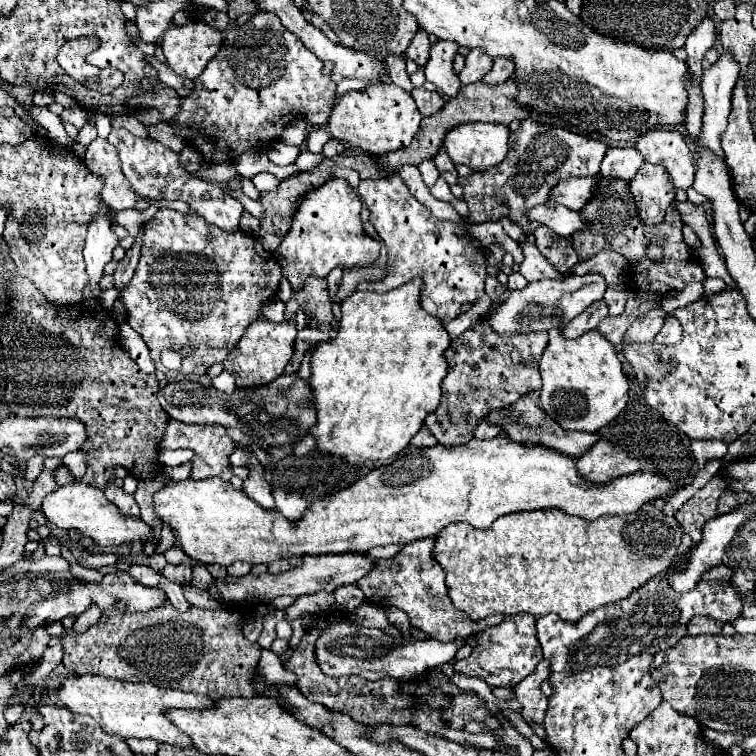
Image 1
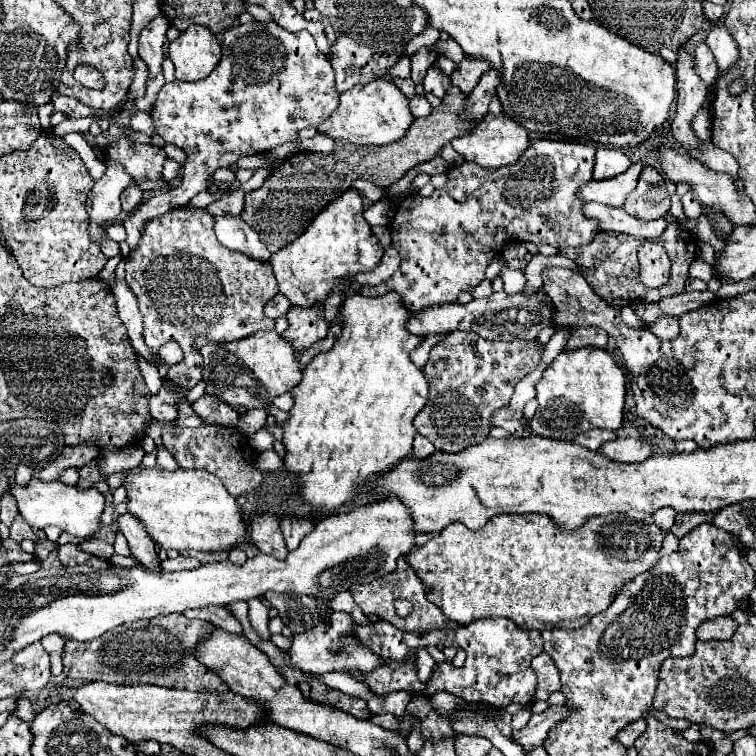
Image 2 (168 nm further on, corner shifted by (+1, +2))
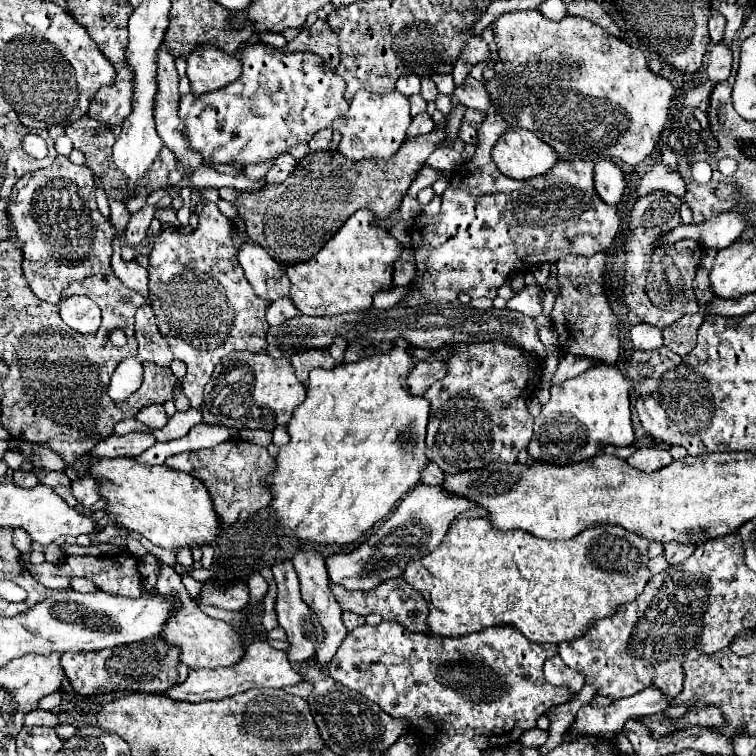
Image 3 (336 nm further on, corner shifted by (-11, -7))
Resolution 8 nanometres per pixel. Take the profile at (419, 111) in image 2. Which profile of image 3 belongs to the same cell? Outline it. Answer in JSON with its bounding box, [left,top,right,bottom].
[408,113,434,137]

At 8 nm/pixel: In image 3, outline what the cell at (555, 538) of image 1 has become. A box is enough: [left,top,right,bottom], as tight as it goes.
[402,519,650,643]

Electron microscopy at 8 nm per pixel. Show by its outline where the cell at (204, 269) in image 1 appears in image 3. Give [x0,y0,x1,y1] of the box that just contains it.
[148,203,270,409]

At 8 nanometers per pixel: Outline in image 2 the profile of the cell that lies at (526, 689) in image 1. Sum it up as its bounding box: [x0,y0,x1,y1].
[532,652,560,700]

